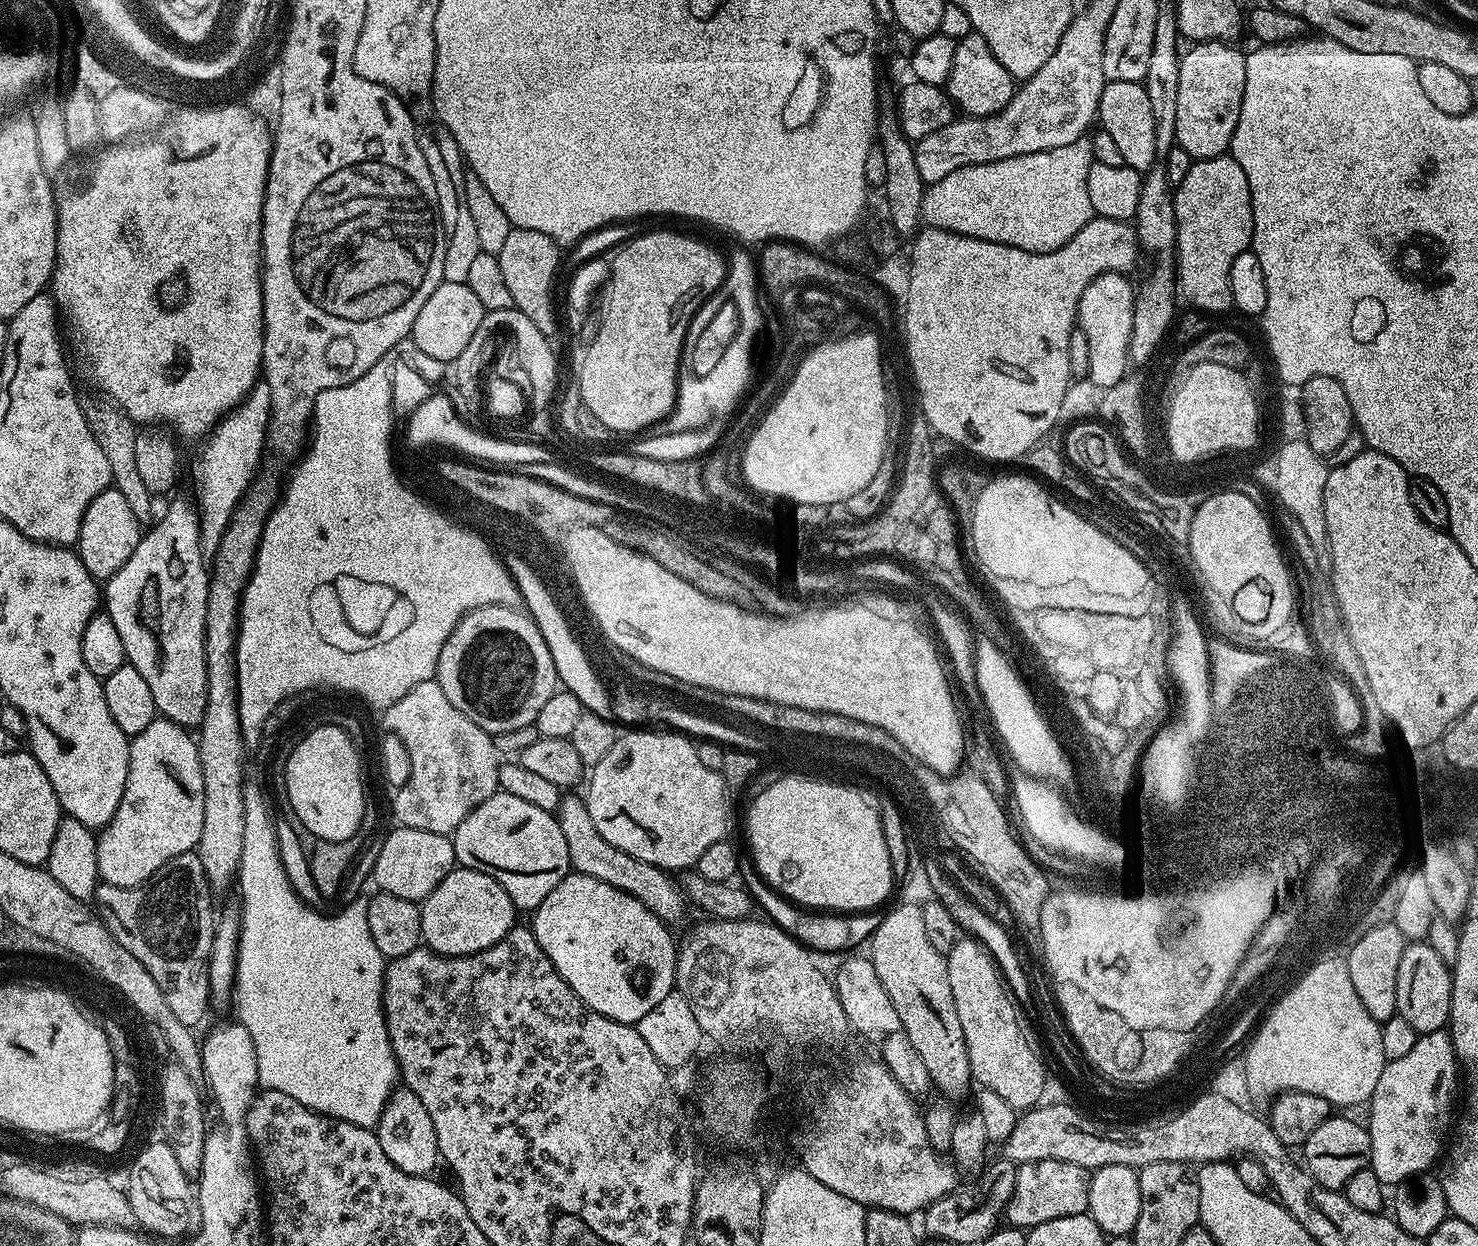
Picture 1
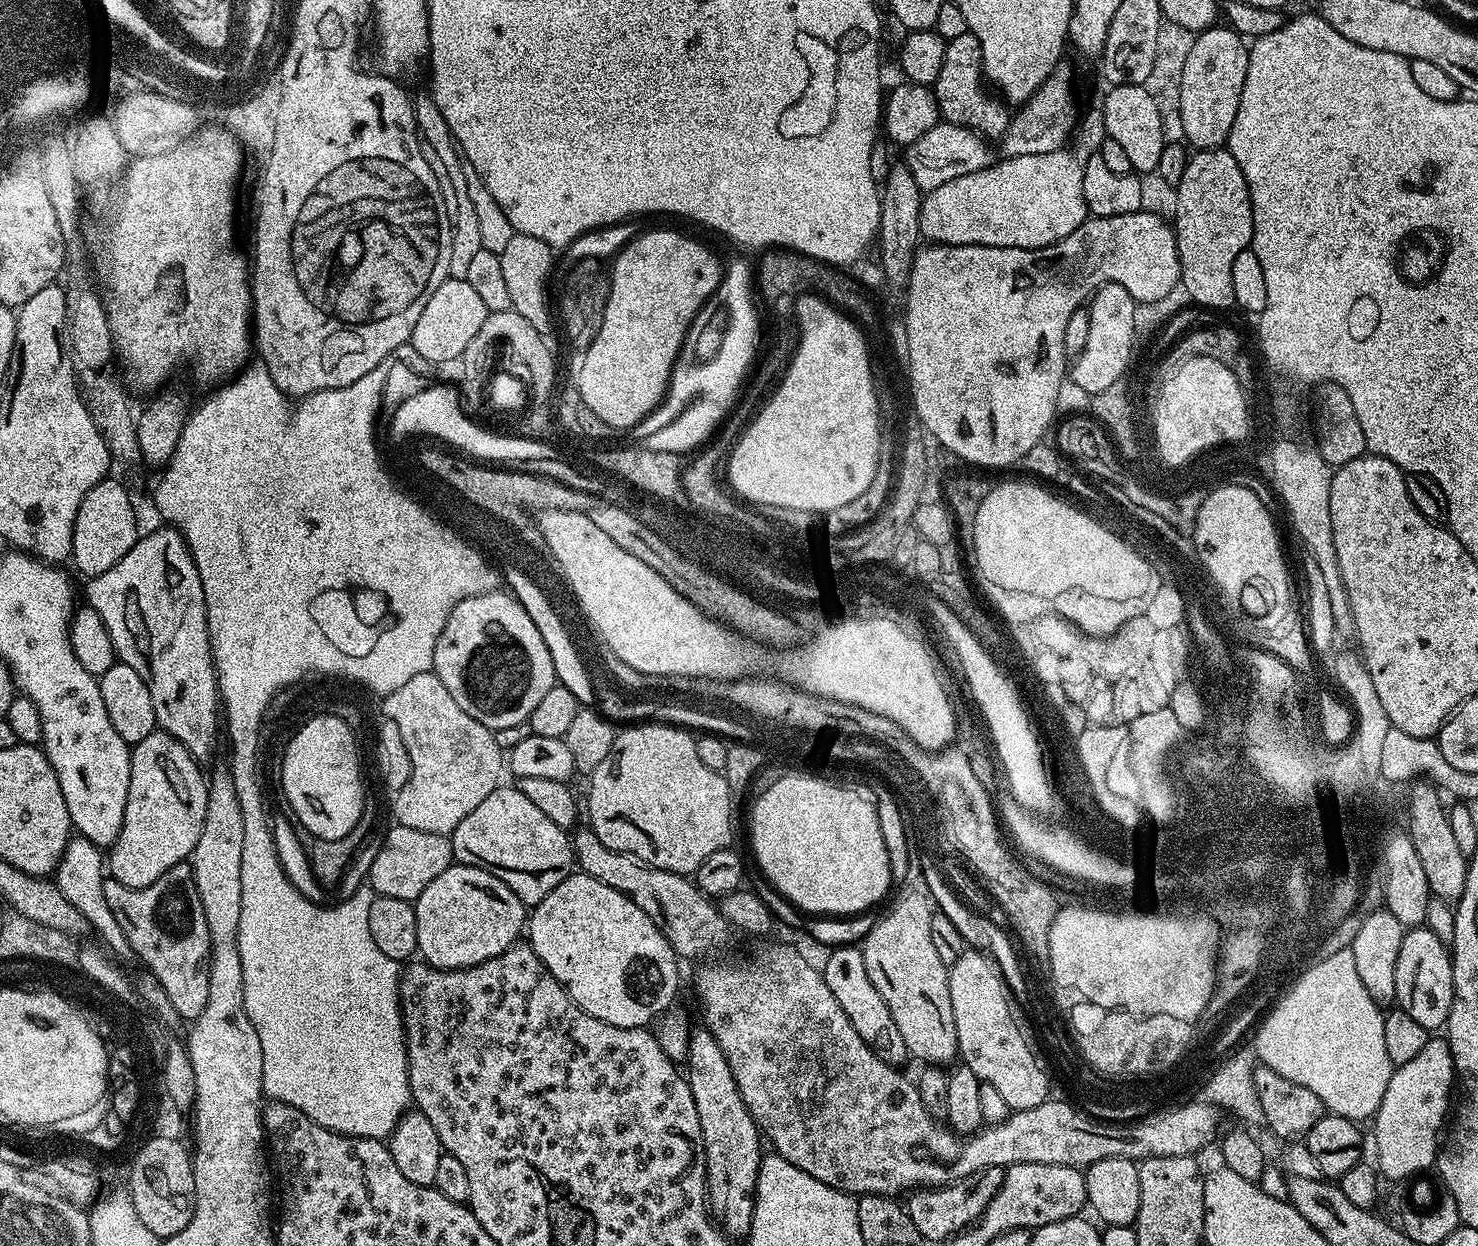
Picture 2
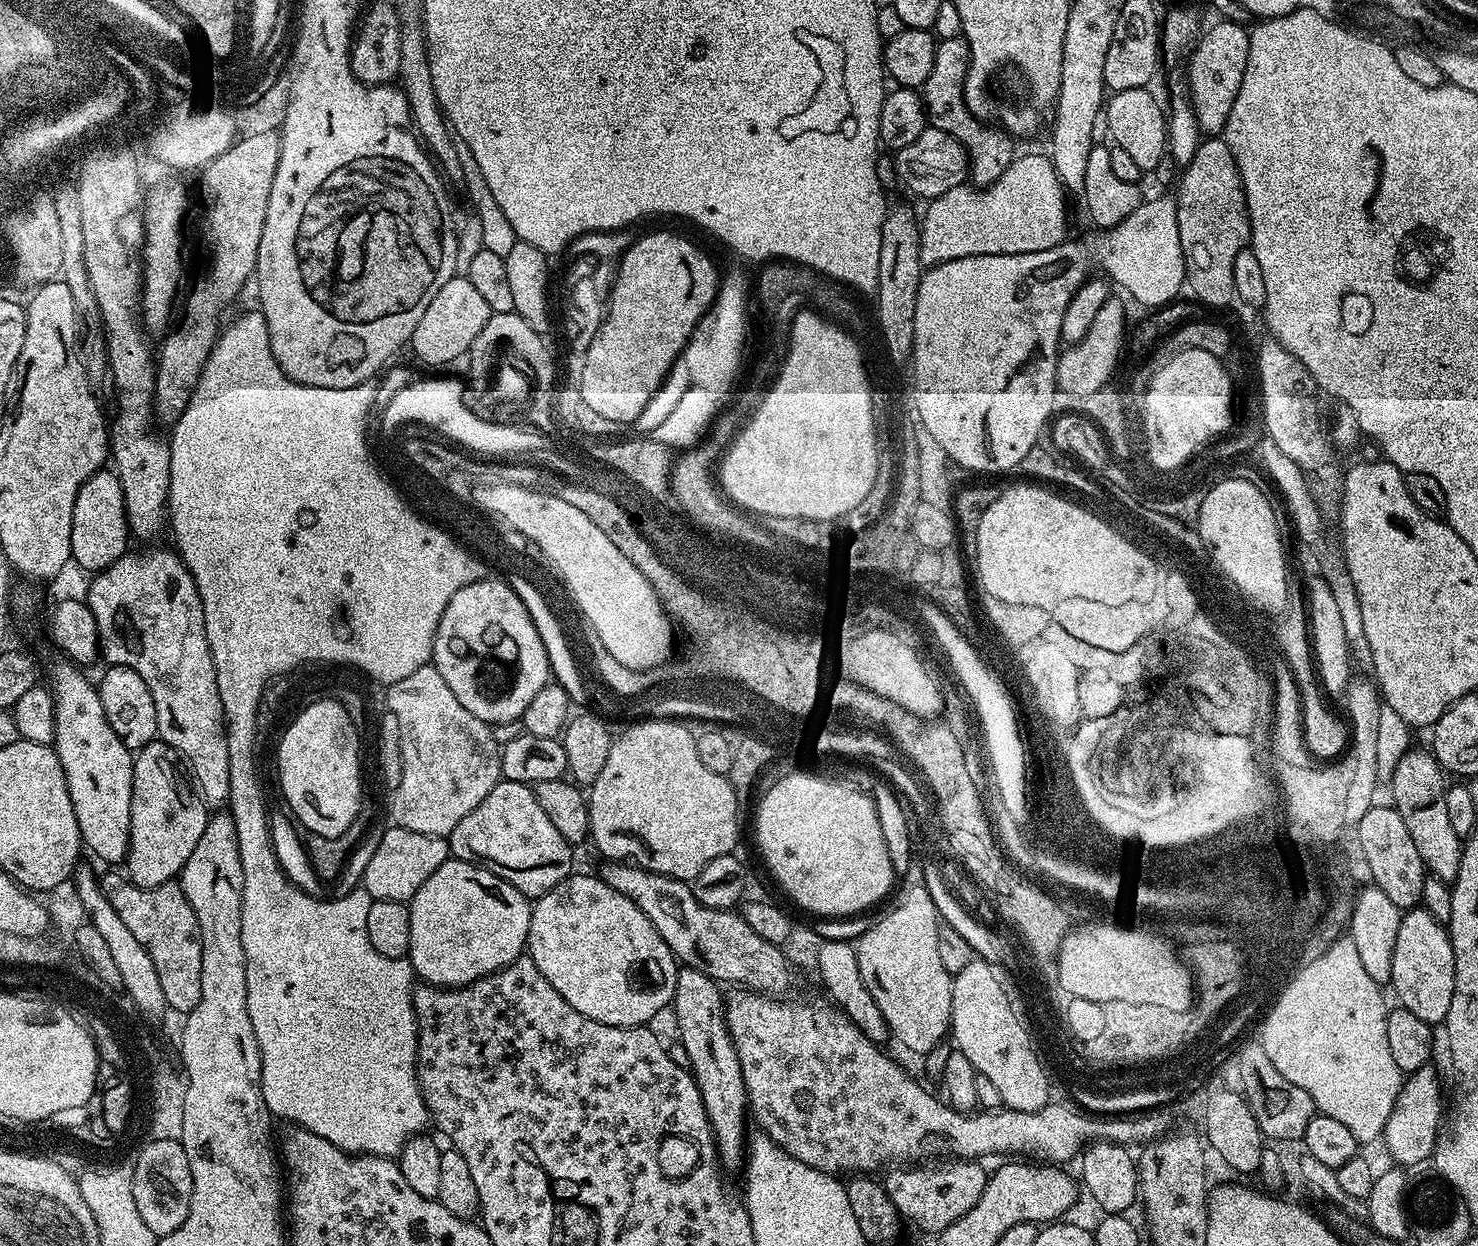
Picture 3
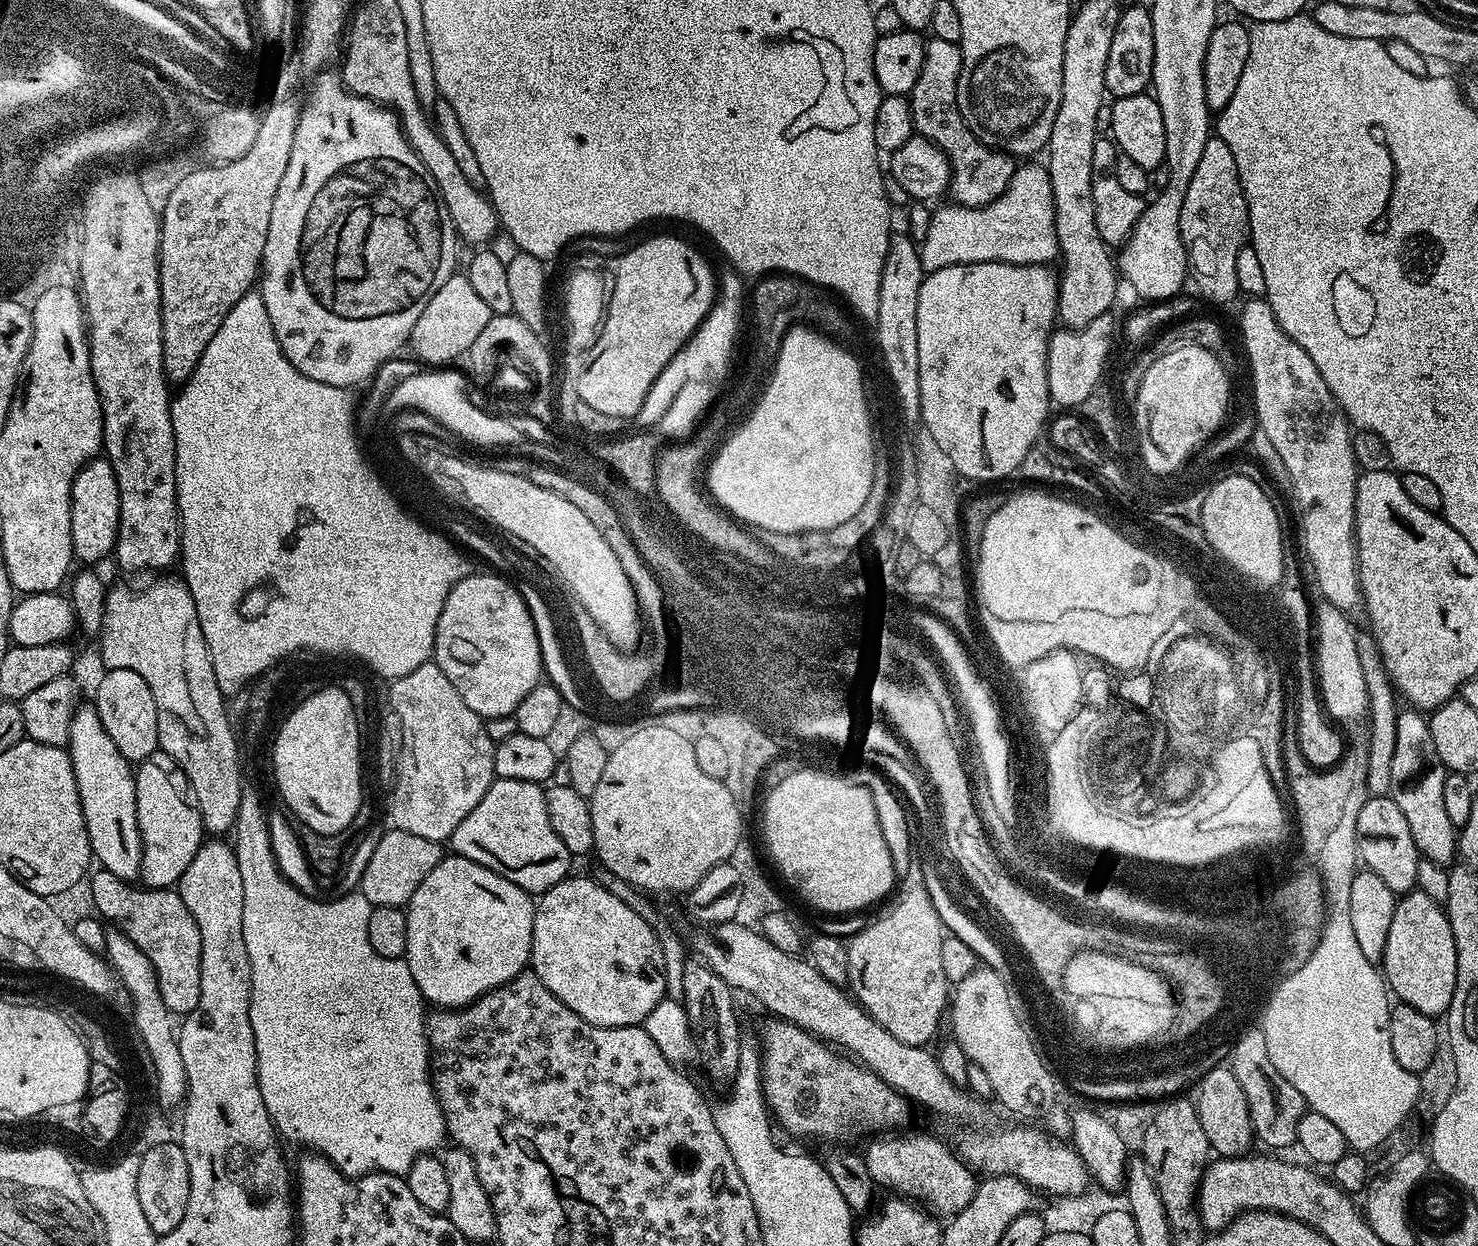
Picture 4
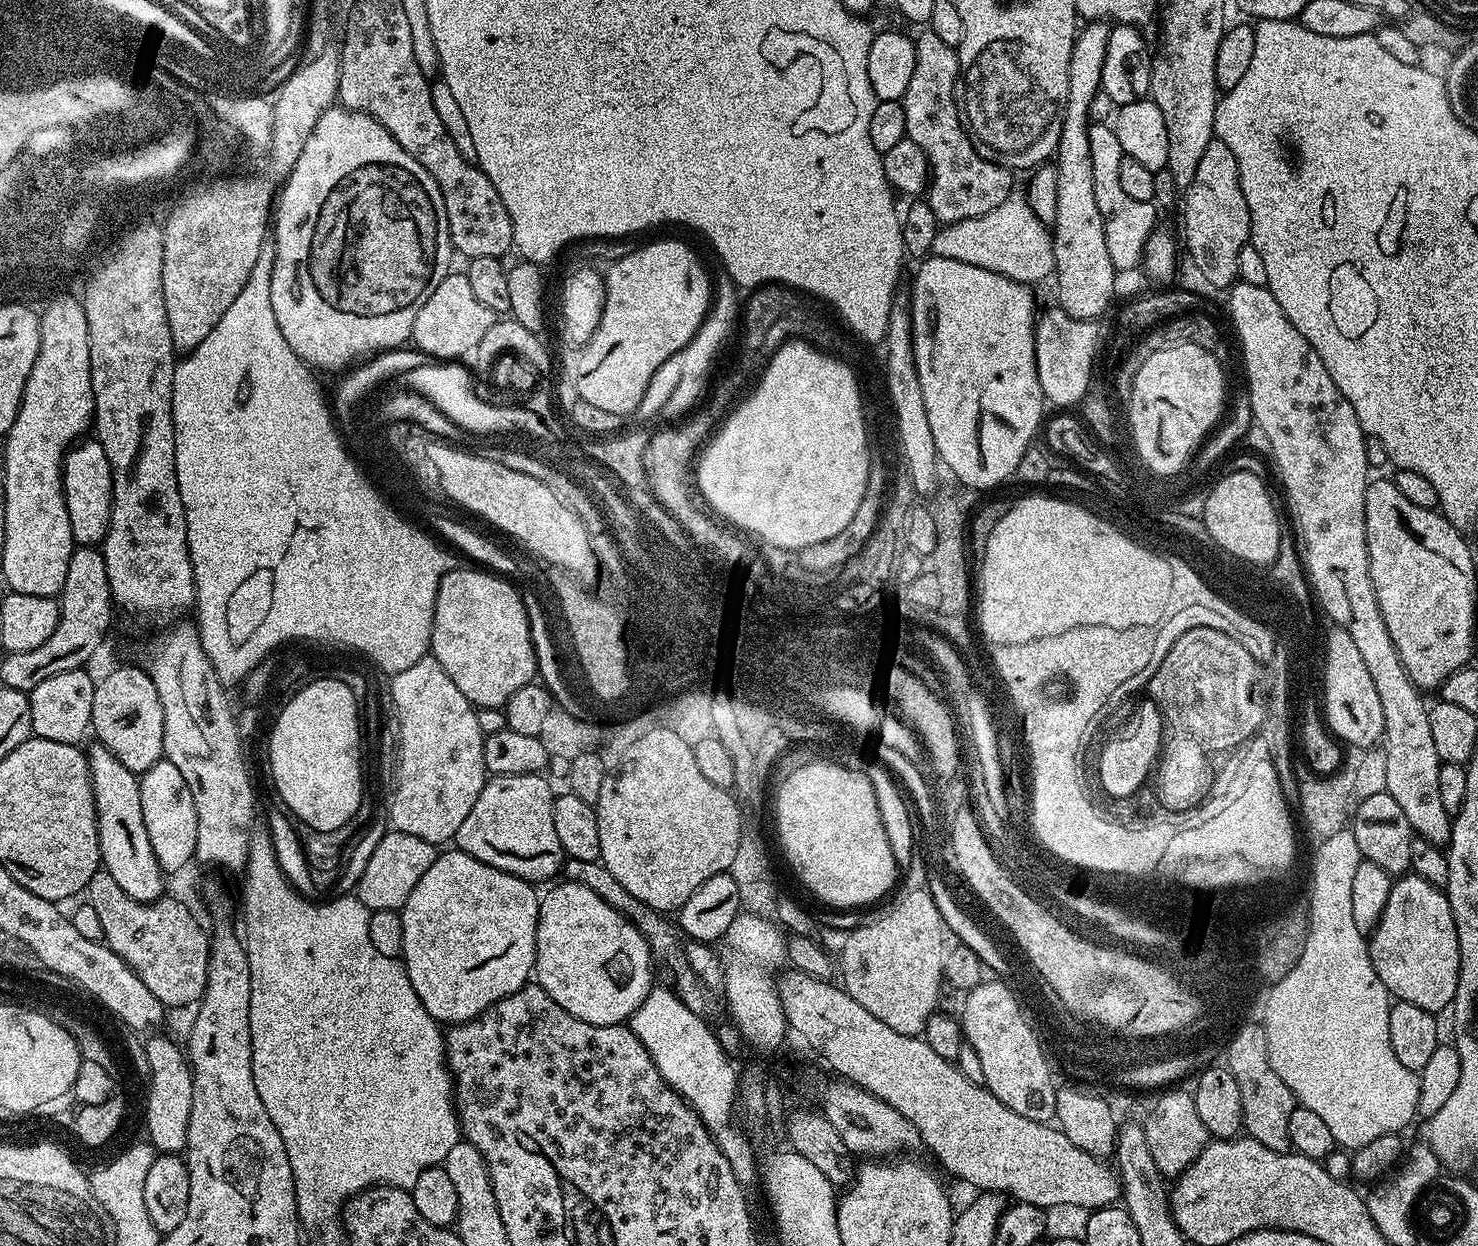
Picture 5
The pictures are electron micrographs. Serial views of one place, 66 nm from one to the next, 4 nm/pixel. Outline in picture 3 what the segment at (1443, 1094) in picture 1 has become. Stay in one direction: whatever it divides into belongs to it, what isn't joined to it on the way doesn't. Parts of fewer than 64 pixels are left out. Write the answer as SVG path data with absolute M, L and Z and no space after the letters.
M1432 1066L1419 1068L1405 1079L1382 1137L1382 1144L1388 1147L1388 1152L1397 1160L1397 1165L1420 1164L1427 1156L1429 1159L1435 1153L1436 1138L1440 1134L1445 1112L1446 1100L1444 1104L1440 1080Z

